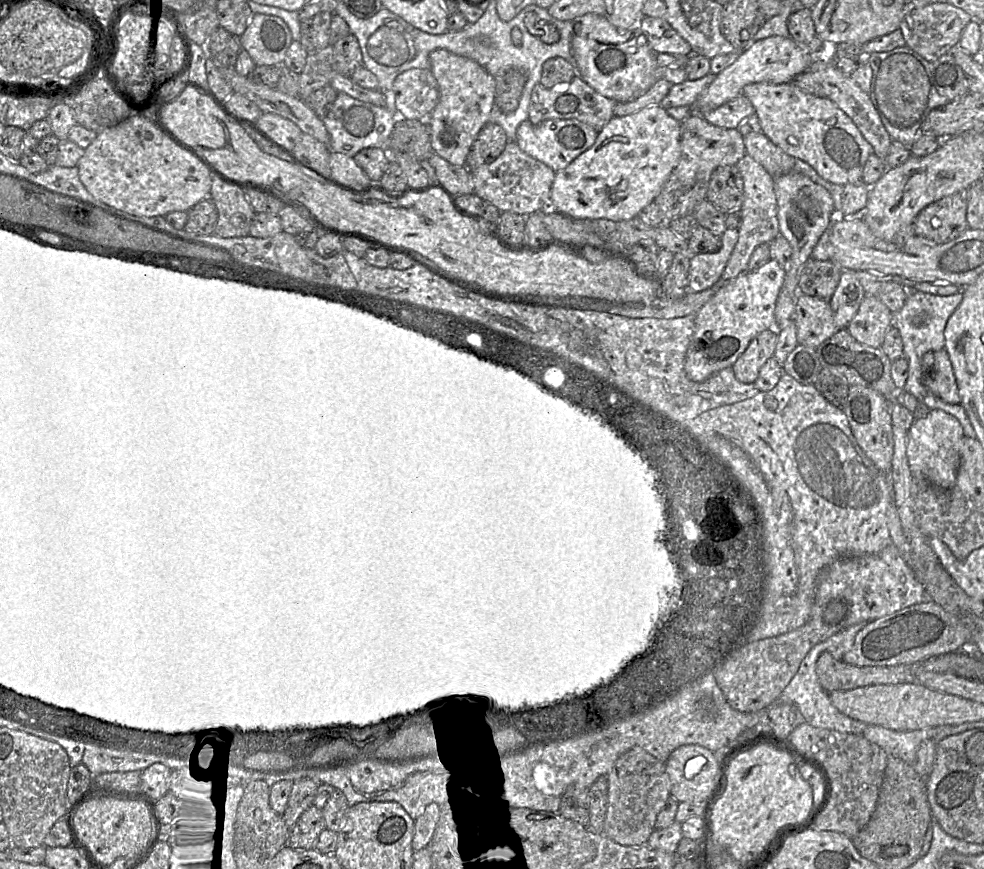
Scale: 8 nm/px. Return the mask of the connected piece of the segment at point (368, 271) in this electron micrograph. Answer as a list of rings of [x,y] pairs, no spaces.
[[[349,251],[339,254],[345,257],[358,283],[358,290],[449,310],[521,340],[552,349],[616,383],[635,398],[682,424],[705,411],[752,398],[759,392],[755,383],[738,381],[731,367],[703,382],[694,382],[687,377],[684,365],[694,334],[695,316],[630,318],[607,311],[547,306],[521,297],[498,297],[491,292],[483,292],[422,263],[404,270],[390,266],[378,268]]]

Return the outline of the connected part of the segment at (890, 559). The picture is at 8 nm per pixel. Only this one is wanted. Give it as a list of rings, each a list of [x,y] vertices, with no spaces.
[[[893,544],[888,545],[877,554],[862,556],[862,557],[855,557],[855,558],[838,559],[834,561],[833,563],[831,563],[827,568],[825,568],[818,578],[816,589],[815,589],[814,602],[813,602],[812,610],[811,610],[811,616],[808,622],[804,624],[803,626],[793,631],[790,631],[788,633],[735,647],[735,649],[730,653],[727,659],[725,659],[723,663],[720,666],[716,667],[716,669],[714,670],[714,676],[715,676],[717,685],[722,691],[726,701],[733,709],[740,712],[745,712],[745,713],[758,712],[760,710],[763,710],[767,708],[768,706],[770,706],[779,697],[781,692],[784,690],[784,688],[789,684],[791,679],[796,674],[804,657],[815,645],[825,641],[826,639],[833,636],[834,634],[840,631],[843,631],[855,624],[858,624],[861,622],[872,622],[886,615],[892,614],[894,612],[905,609],[912,605],[925,602],[927,600],[929,599],[926,595],[923,585],[916,578],[914,572],[909,567],[909,565],[907,564],[907,562],[901,555],[898,548]]]

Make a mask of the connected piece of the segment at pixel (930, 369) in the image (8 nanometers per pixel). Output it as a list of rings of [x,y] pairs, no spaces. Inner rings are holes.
[[[945,349],[931,351],[923,356],[921,380],[942,401],[948,404],[960,404],[952,364]]]

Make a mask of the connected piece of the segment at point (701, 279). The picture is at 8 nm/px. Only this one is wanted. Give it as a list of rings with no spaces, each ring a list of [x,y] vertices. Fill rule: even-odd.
[[[726,229],[720,236],[721,246],[716,252],[697,254],[690,259],[689,292],[700,292],[718,286],[737,243],[738,229]]]

